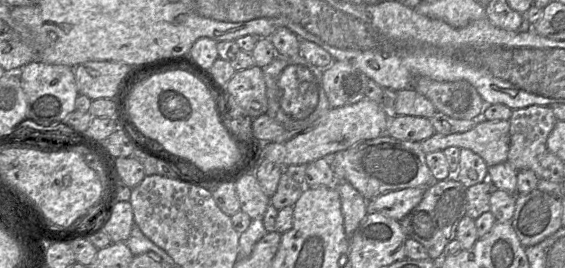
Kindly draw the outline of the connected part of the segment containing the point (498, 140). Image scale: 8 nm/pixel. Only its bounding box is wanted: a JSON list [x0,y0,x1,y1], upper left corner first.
[420,120,509,167]

